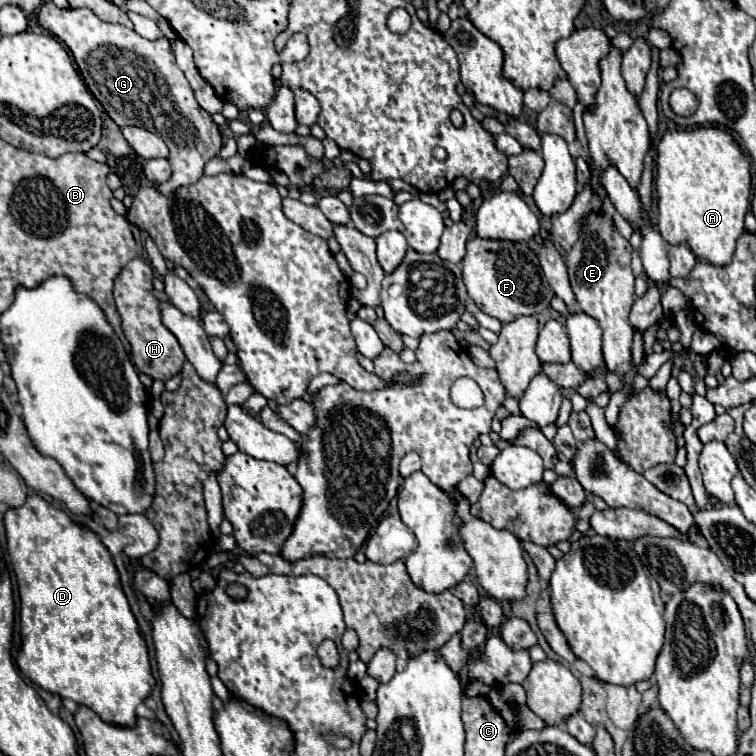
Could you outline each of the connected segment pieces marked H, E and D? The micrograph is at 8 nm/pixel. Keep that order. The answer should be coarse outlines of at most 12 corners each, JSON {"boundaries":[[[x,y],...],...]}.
{"boundaries":[[[133,259],[115,281],[115,305],[133,363],[169,381],[185,363],[163,325],[153,269]],[[583,217],[565,259],[579,309],[601,323],[605,365],[631,365],[631,243]],[[37,493],[5,513],[19,669],[135,727],[145,639],[111,553]]]}

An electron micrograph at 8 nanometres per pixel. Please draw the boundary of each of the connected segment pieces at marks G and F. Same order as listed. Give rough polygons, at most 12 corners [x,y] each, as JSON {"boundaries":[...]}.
{"boundaries":[[[43,3],[119,127],[159,131],[169,195],[203,175],[221,133],[165,37]],[[471,237],[469,297],[501,323],[553,297],[525,243]]]}

